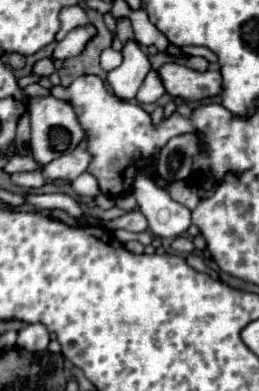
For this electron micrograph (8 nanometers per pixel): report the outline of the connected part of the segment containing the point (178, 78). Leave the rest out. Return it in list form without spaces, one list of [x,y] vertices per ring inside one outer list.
[[[167,62],[159,70],[159,80],[173,98],[183,100],[203,100],[221,94],[221,74],[219,72],[197,72],[177,62]]]

